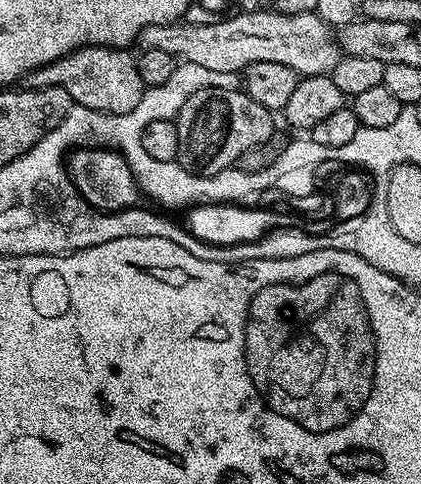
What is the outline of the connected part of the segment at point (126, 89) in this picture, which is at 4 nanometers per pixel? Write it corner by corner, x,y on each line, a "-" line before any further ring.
80,47
72,55
58,59
44,68
44,82
67,91
74,104
104,115
122,115
135,109
145,92
145,82
139,77
134,52
111,47

